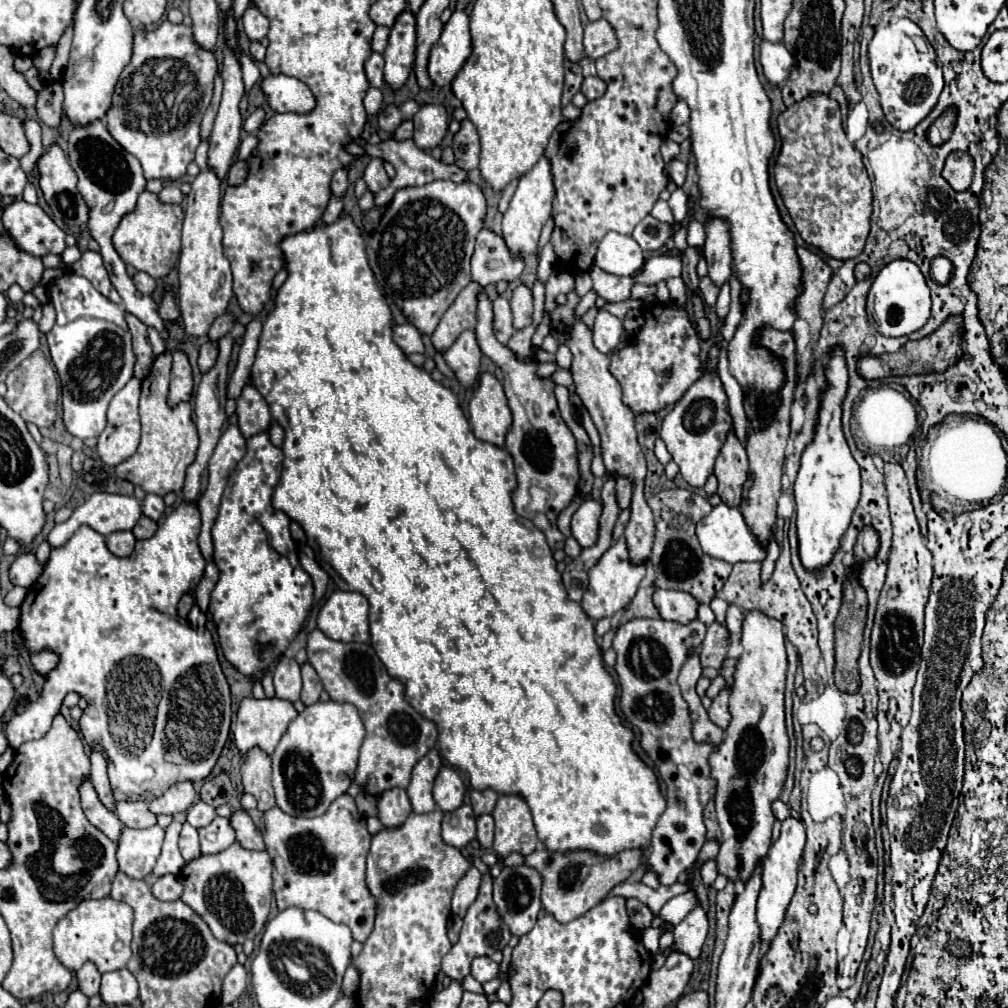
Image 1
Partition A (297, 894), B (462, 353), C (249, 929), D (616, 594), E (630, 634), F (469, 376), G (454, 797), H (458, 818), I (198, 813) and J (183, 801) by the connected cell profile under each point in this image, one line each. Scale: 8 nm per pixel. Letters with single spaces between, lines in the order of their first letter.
A
B F
C
D
E
G
H
I
J

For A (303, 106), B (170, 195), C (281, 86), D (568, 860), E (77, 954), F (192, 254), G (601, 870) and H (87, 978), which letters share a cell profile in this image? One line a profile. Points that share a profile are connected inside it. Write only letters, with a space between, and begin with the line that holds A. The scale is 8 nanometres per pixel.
A C
B
D G
E
F
H

